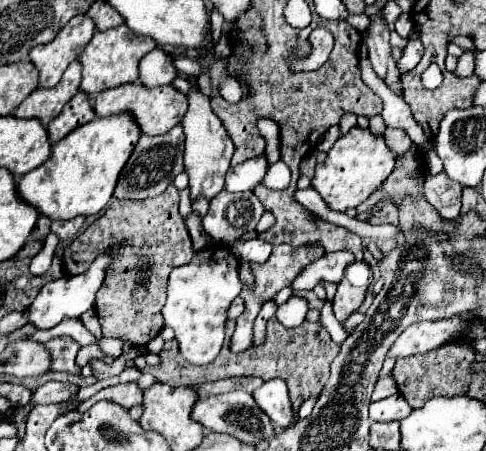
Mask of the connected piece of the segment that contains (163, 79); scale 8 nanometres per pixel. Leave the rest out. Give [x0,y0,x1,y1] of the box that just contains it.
[140,48,178,88]

